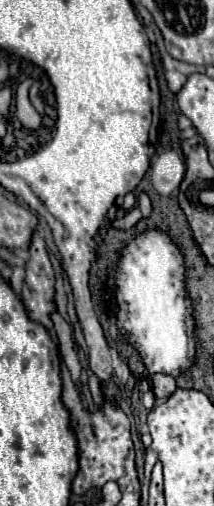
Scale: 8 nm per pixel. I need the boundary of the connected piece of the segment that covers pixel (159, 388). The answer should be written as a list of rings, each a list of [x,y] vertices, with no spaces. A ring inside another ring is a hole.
[[[153,374],[151,376],[151,390],[153,390],[157,400],[165,400],[177,390],[175,378],[169,374]]]

